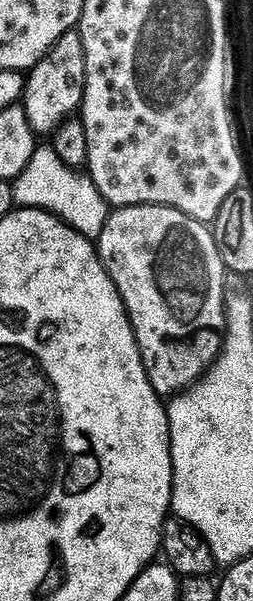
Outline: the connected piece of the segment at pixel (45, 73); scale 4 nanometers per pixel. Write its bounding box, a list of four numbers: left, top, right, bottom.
[21,31,87,135]

